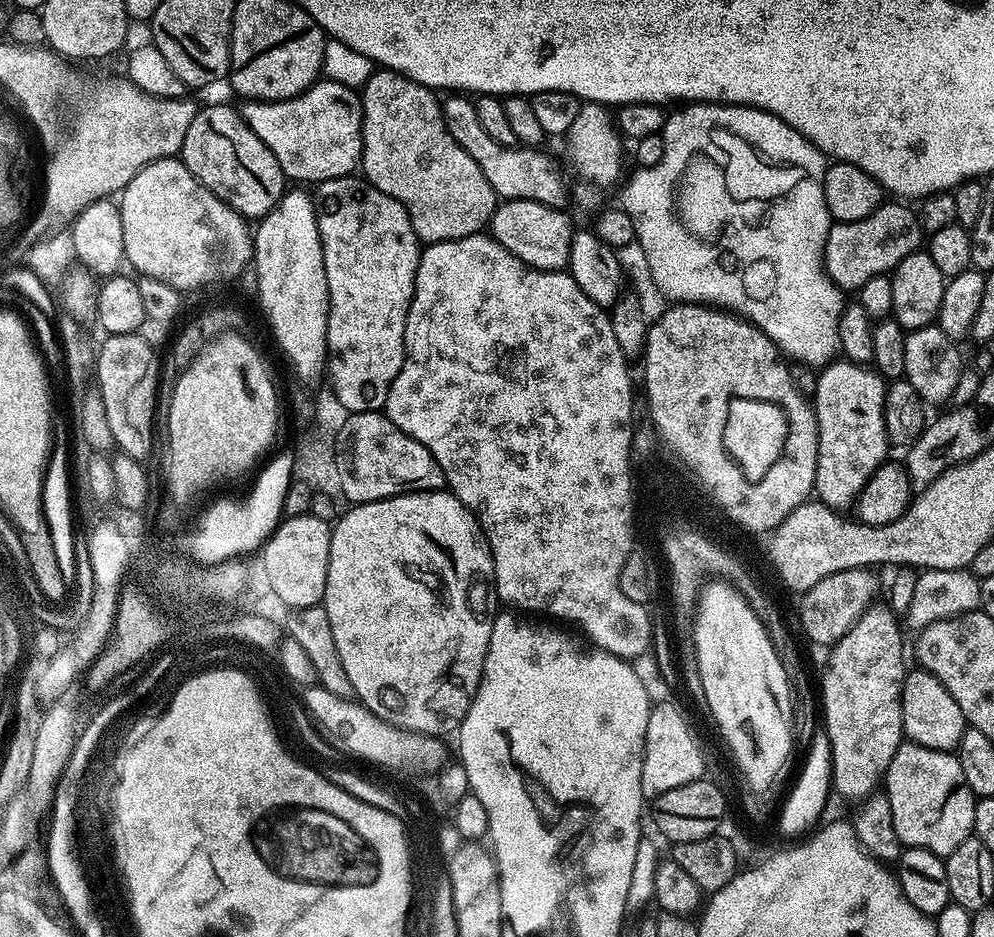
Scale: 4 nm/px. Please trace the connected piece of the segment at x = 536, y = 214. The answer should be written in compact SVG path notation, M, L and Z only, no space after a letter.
M506 200L497 203L492 222L490 235L510 254L514 254L522 262L543 272L559 272L567 269L572 246L574 225L568 217L567 211L551 208L542 202L529 200Z

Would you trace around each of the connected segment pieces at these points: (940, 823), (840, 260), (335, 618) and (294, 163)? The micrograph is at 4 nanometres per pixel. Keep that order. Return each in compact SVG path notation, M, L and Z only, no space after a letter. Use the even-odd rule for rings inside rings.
M905 742L894 754L882 784L890 798L890 814L894 814L894 830L901 845L930 850L935 856L947 858L972 835L974 806L978 798L970 786L966 786L966 774L962 774L960 759L952 752L939 752L921 744Z
M881 203L866 218L858 218L858 222L836 222L828 232L824 247L824 267L828 270L828 277L841 290L859 290L870 278L891 273L898 267L902 258L917 251L922 244L922 229L920 217L915 211L907 208L907 203Z
M447 490L438 492L408 492L405 496L391 496L385 500L375 500L365 504L357 504L348 509L331 525L332 537L330 538L330 562L326 570L326 590L322 601L326 615L330 618L330 631L334 634L334 643L338 645L338 658L342 658L342 667L346 669L346 678L350 678L350 686L355 699L359 700L365 708L371 710L375 716L395 724L397 727L405 728L408 732L419 732L421 736L435 736L437 738L447 737L447 732L455 733L459 729L460 723L466 718L466 714L472 705L472 699L476 696L476 691L482 678L482 666L486 662L486 650L490 646L490 630L492 629L492 618L494 607L494 566L492 565L492 551L488 545L488 539L484 537L484 531L480 529L480 523L476 520L476 515L464 505L457 496L453 496Z
M321 78L305 92L289 100L253 100L243 106L245 122L250 130L254 130L254 134L258 134L258 138L262 138L270 154L278 158L278 166L282 166L289 181L305 180L309 186L315 186L322 180L353 175L361 167L364 155L364 105L357 89Z

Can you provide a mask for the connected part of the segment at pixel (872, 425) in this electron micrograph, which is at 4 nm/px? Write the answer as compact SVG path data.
M840 358L829 363L816 380L816 429L818 430L818 466L816 467L815 495L820 503L837 510L851 509L860 498L866 482L885 463L884 456L890 451L886 426L884 425L885 381L879 372L863 364L852 364Z

